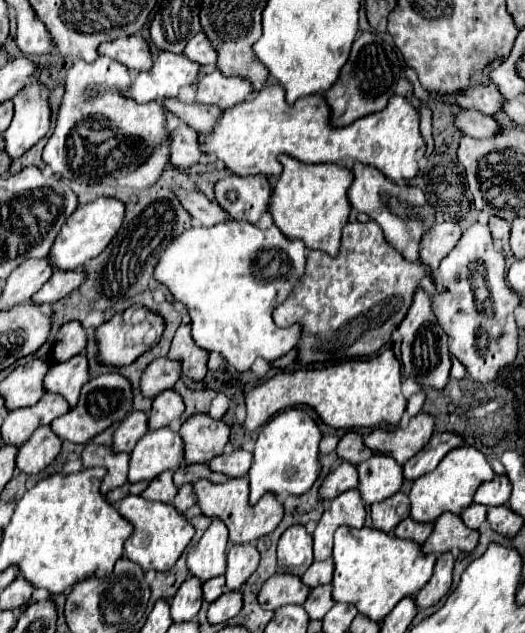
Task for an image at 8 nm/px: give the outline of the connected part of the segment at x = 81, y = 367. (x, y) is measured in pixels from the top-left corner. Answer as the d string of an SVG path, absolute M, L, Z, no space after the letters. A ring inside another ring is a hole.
M74 356L66 362L52 364L44 378L44 392L60 394L70 408L76 406L82 386L88 382L88 360L86 356Z

